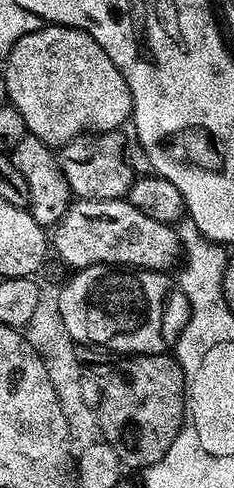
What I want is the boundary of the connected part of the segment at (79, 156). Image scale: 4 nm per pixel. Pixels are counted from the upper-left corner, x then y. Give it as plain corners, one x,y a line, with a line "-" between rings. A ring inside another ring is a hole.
117,131
83,134
57,149
56,155
71,193
80,200
120,200
129,197
136,171
126,161
126,148

